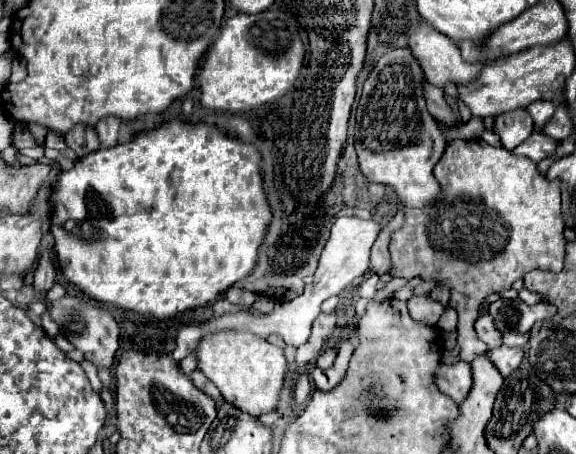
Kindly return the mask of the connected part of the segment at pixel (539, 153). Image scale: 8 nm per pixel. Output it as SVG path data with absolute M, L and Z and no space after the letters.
M534 131L532 137L528 137L528 141L524 141L524 145L520 145L520 149L514 149L514 153L524 155L538 163L538 161L554 155L558 147L560 147L560 143L552 141L552 137L544 135L542 131Z

